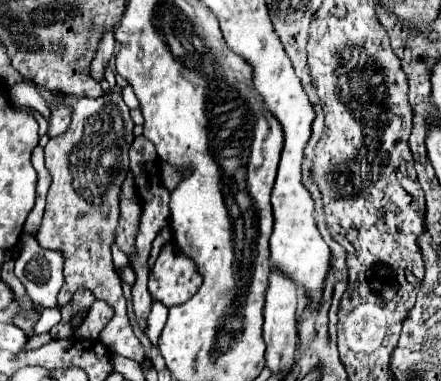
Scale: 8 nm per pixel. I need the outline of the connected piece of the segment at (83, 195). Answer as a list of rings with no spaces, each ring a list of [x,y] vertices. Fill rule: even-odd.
[[[36,85],[38,93],[48,107],[64,105],[72,109],[72,121],[68,129],[52,137],[46,147],[46,169],[52,175],[52,185],[46,199],[46,211],[38,229],[38,241],[46,249],[58,249],[64,257],[64,285],[58,293],[58,305],[70,303],[72,295],[84,287],[94,293],[96,299],[114,307],[114,319],[102,329],[100,341],[114,353],[142,363],[144,347],[132,333],[126,315],[126,299],[122,295],[122,281],[114,271],[112,243],[116,239],[116,227],[120,219],[120,191],[130,173],[130,143],[134,141],[134,121],[130,109],[122,99],[122,93],[104,93],[102,97],[62,95]]]

